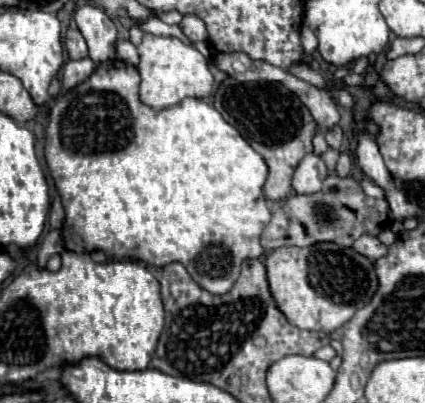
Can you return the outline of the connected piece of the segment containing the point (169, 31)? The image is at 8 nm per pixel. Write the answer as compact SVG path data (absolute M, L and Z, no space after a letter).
M150 18L150 20L142 22L140 28L142 28L144 32L156 34L156 36L176 36L176 38L182 38L182 42L192 44L190 40L186 40L186 36L182 34L182 30L180 30L178 26L168 26L168 24L164 24L160 18Z

